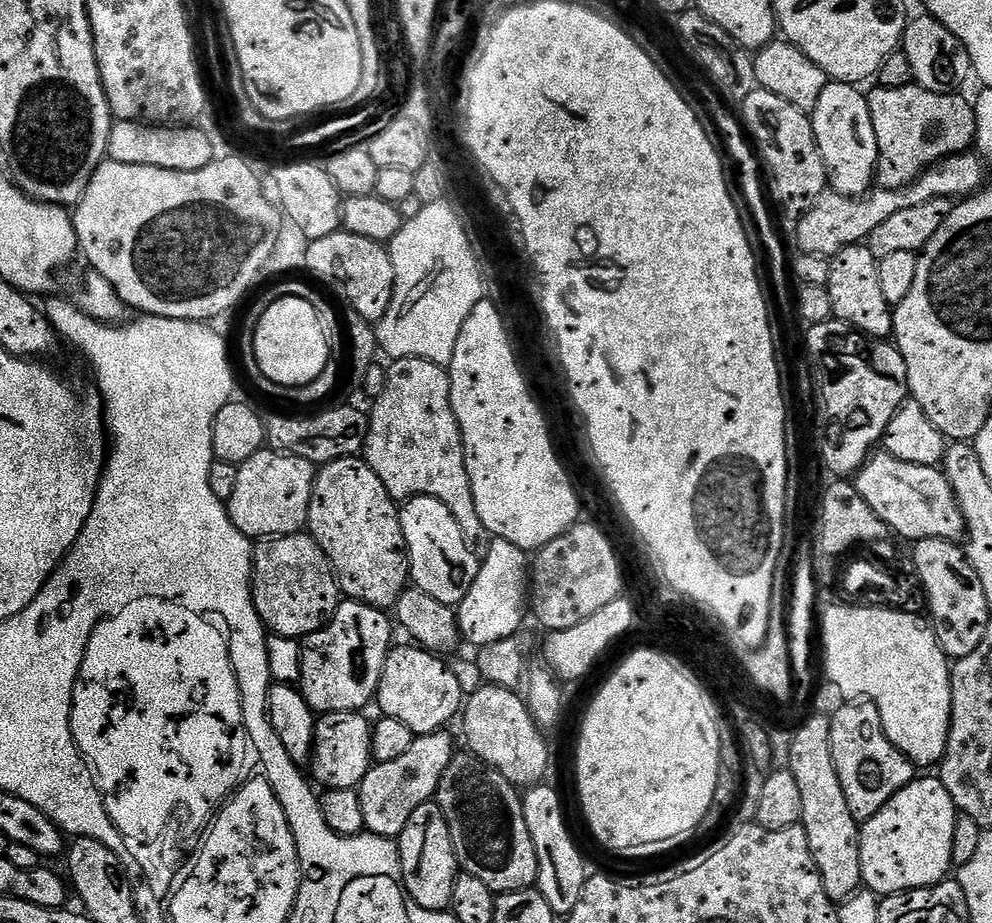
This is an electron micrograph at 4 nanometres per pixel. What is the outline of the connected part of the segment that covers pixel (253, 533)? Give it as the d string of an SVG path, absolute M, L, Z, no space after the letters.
M262 450L254 454L245 464L238 467L238 482L234 486L234 498L226 502L228 517L234 526L249 538L271 538L273 536L294 536L305 531L310 510L310 498L316 481L317 465L301 456L290 456L286 452Z

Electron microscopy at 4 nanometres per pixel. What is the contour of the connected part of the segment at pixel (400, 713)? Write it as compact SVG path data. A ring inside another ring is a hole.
M408 646L412 648L393 647L386 658L386 666L382 670L380 685L376 691L375 703L380 704L381 713L384 716L394 718L406 726L416 736L425 736L431 732L438 732L447 729L452 719L459 717L462 712L462 705L466 697L462 686L458 686L458 678L454 678L454 670L447 663L443 664L441 657L435 652L428 652L419 646Z

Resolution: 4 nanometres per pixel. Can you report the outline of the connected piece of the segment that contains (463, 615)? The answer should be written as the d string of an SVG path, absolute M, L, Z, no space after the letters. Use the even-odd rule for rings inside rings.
M493 537L490 550L481 557L480 568L474 585L470 586L466 598L457 607L457 616L459 618L460 634L463 641L474 645L474 648L490 645L496 641L508 639L521 631L522 610L526 608L528 598L528 579L530 576L530 562L527 553L520 547L514 546L512 542L505 539Z

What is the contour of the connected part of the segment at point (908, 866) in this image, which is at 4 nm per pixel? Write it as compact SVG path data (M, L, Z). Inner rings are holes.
M924 774L924 777L913 778L908 785L874 818L863 821L860 830L860 861L862 862L862 884L869 892L875 892L877 897L894 896L898 892L912 892L915 888L929 888L932 884L938 884L949 875L948 868L953 867L952 847L954 846L954 822L958 815L958 809L950 798L946 786L932 774Z

